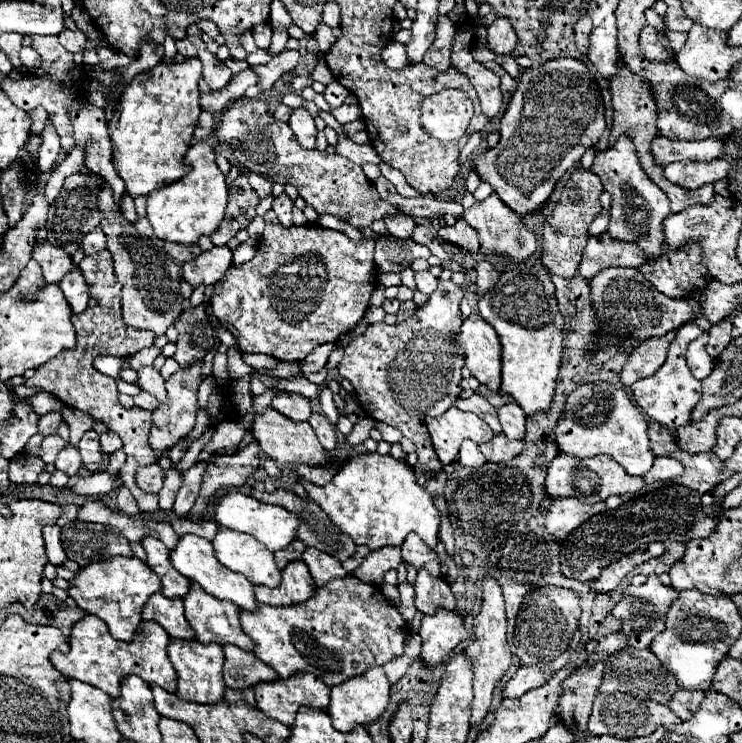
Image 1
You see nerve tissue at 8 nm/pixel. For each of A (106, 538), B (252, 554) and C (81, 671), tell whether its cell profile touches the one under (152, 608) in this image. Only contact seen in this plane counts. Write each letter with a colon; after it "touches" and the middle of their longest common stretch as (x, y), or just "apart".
A: apart
B: apart
C: touches (160, 625)

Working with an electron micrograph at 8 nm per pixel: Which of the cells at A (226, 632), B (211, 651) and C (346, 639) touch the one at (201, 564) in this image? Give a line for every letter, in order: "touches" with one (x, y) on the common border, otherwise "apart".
A: touches (217, 597)
B: apart
C: touches (252, 611)

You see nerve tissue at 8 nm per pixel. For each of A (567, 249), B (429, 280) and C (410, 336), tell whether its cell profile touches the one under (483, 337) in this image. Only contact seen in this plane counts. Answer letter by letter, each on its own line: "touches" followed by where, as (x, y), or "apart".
A: apart
B: apart
C: touches (457, 343)

